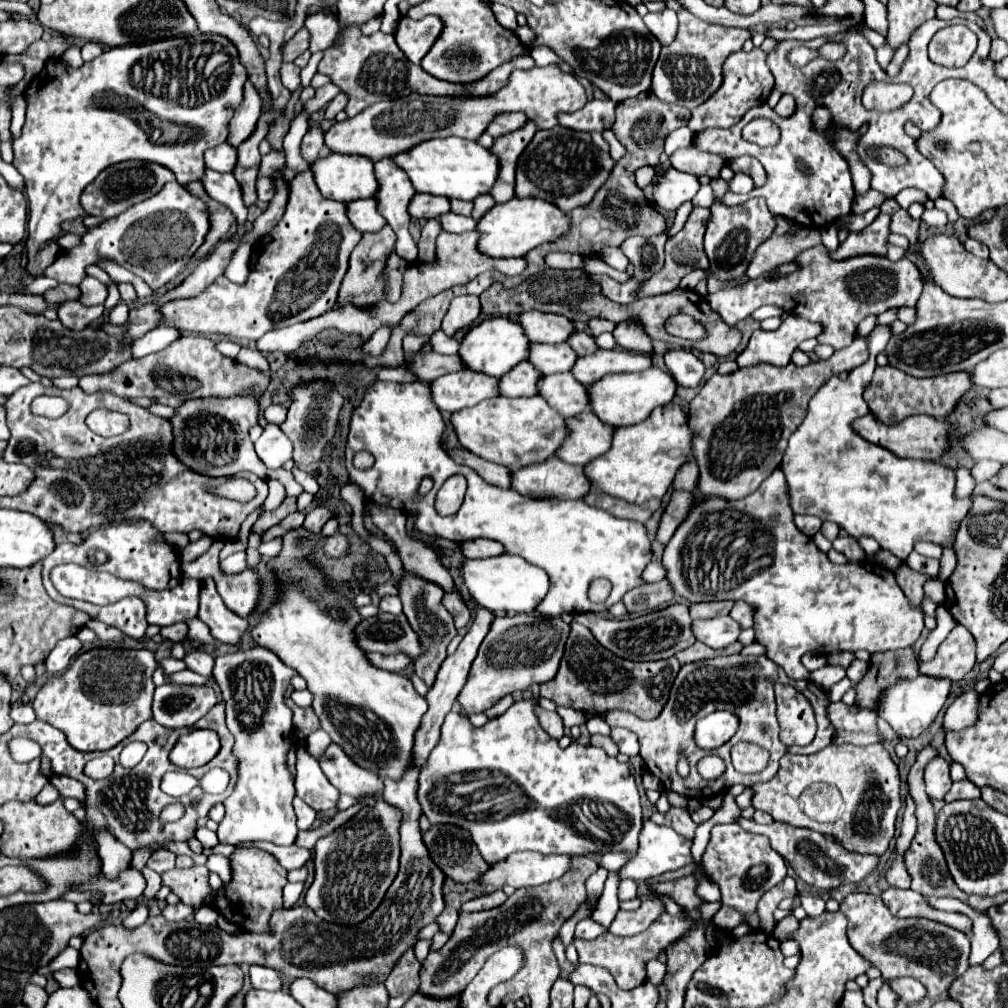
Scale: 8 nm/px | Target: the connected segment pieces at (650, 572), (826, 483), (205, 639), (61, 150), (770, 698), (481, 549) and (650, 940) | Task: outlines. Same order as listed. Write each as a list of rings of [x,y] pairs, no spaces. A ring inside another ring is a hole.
[[[651,561],[651,563],[647,565],[645,573],[643,573],[643,579],[645,579],[647,583],[653,583],[653,581],[663,579],[665,573],[667,573],[667,571],[665,571],[665,567],[661,565],[661,561]]]
[[[869,359],[855,367],[843,381],[839,377],[831,377],[809,401],[807,417],[789,437],[789,447],[781,461],[781,469],[785,471],[789,485],[791,507],[795,513],[809,513],[821,521],[837,523],[851,537],[869,535],[901,561],[907,559],[907,555],[913,551],[913,545],[923,539],[953,549],[955,531],[973,503],[973,495],[965,499],[955,497],[955,471],[935,461],[897,457],[887,449],[865,441],[851,427],[853,419],[869,413],[867,403],[863,401],[863,389],[871,381],[875,367],[875,359]]]
[[[197,617],[187,620],[186,623],[189,629],[189,633],[187,634],[188,640],[197,640],[202,642],[202,644],[209,644],[214,641],[208,626]]]
[[[129,45],[129,47],[111,47],[103,51],[97,59],[83,63],[79,69],[71,69],[61,59],[51,59],[45,67],[45,73],[31,81],[25,91],[27,99],[27,119],[22,128],[22,133],[13,141],[15,151],[13,167],[25,179],[25,193],[29,199],[29,219],[27,223],[27,259],[25,271],[31,277],[43,275],[44,270],[56,259],[60,247],[53,241],[61,235],[61,225],[65,221],[85,219],[87,213],[79,203],[79,195],[83,189],[109,165],[129,159],[143,159],[155,161],[171,169],[181,185],[199,181],[205,173],[203,153],[209,147],[217,147],[227,141],[229,121],[243,99],[243,83],[247,79],[247,69],[239,61],[239,53],[235,55],[235,47],[229,49],[231,61],[229,71],[225,73],[211,73],[205,77],[203,85],[193,85],[187,89],[187,105],[181,103],[179,97],[169,99],[167,87],[155,79],[155,59],[147,57],[147,45]],[[163,123],[189,123],[195,129],[195,137],[189,141],[177,143],[157,143],[157,135],[161,135]]]
[[[725,655],[725,657],[713,657],[713,659],[701,659],[701,661],[693,661],[693,663],[685,663],[671,687],[671,697],[669,703],[665,705],[665,709],[661,711],[661,715],[653,721],[641,721],[637,715],[631,715],[627,711],[609,711],[605,713],[605,721],[611,727],[625,727],[633,733],[637,733],[639,743],[641,743],[641,757],[645,761],[645,767],[649,773],[655,773],[665,789],[673,789],[677,793],[683,793],[687,797],[709,797],[709,795],[717,795],[719,791],[725,791],[729,787],[733,787],[735,783],[743,781],[743,775],[737,773],[731,765],[729,759],[729,751],[735,743],[739,741],[751,741],[751,743],[761,743],[763,747],[767,747],[767,751],[771,751],[771,761],[767,765],[767,769],[763,773],[751,775],[751,785],[761,783],[761,781],[769,781],[777,769],[779,769],[779,759],[789,751],[779,739],[775,739],[775,695],[773,695],[773,681],[781,681],[781,683],[789,683],[793,685],[797,691],[801,691],[811,705],[815,705],[815,717],[817,717],[817,725],[819,725],[819,733],[815,737],[815,741],[807,747],[795,747],[795,753],[803,753],[803,755],[811,755],[811,753],[819,753],[823,747],[827,747],[833,741],[833,725],[827,719],[827,705],[831,703],[827,693],[817,687],[813,681],[793,681],[785,675],[785,671],[781,671],[781,667],[777,667],[769,657],[755,657],[755,655]],[[711,711],[731,711],[733,715],[739,717],[739,731],[731,737],[729,743],[713,749],[713,751],[703,751],[695,745],[693,741],[693,729],[695,729],[695,717],[705,717]],[[685,755],[689,765],[691,765],[691,775],[687,779],[681,779],[677,775],[677,761],[679,757]],[[705,755],[719,755],[721,759],[725,759],[727,763],[727,771],[715,779],[715,781],[705,781],[699,773],[697,773],[697,761]]]
[[[473,539],[461,543],[461,551],[467,559],[481,559],[481,557],[503,555],[505,547],[501,547],[501,543],[495,543],[493,539]]]
[[[683,911],[681,915],[669,915],[663,913],[653,927],[649,927],[647,931],[643,931],[641,935],[635,937],[617,937],[617,935],[601,935],[599,939],[593,941],[585,941],[585,939],[573,939],[573,945],[579,951],[579,963],[589,963],[589,965],[597,965],[597,967],[605,967],[611,971],[611,975],[615,977],[617,985],[621,989],[635,989],[641,983],[645,983],[647,979],[647,971],[645,965],[651,959],[657,959],[657,955],[661,951],[665,951],[669,947],[669,943],[675,943],[677,939],[683,939],[685,935],[689,935],[689,931],[693,931],[695,921]]]

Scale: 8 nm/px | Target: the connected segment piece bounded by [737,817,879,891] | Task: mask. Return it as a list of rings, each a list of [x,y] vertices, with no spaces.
[[[741,817],[737,823],[751,833],[767,835],[771,839],[771,847],[793,867],[797,877],[803,879],[807,885],[821,889],[821,891],[829,891],[829,889],[835,889],[835,887],[851,883],[851,881],[857,883],[861,879],[865,879],[869,873],[873,873],[879,865],[879,855],[853,855],[853,851],[845,851],[841,847],[841,843],[837,843],[835,839],[829,839],[817,831],[807,831],[801,827],[777,823],[777,821],[773,821],[769,825],[759,825],[753,819],[745,819],[745,817]]]

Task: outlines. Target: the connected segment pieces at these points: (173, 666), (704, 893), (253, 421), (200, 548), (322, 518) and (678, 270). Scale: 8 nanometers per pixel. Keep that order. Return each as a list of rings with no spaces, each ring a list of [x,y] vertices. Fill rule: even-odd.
[[[167,657],[167,659],[161,661],[161,667],[163,667],[165,673],[171,675],[171,673],[177,673],[177,671],[183,671],[185,669],[185,663],[179,661],[179,659],[175,659],[175,657]]]
[[[697,865],[697,871],[695,871],[695,877],[699,881],[699,887],[697,887],[697,895],[705,901],[721,901],[721,893],[719,893],[719,887],[703,873],[703,867]]]
[[[233,397],[233,399],[189,399],[179,407],[179,413],[171,417],[173,425],[173,451],[175,455],[197,473],[209,477],[227,477],[241,471],[253,471],[261,479],[276,479],[282,482],[286,495],[298,497],[304,490],[298,484],[291,471],[284,468],[269,469],[257,457],[253,443],[249,439],[249,427],[257,425],[259,403],[253,397]]]
[[[203,535],[203,537],[197,539],[197,541],[191,541],[191,543],[181,551],[181,559],[183,559],[185,563],[197,559],[199,555],[203,555],[203,553],[211,547],[211,543],[213,543],[213,537],[209,537],[209,535]]]
[[[315,507],[311,509],[307,515],[305,515],[305,521],[303,521],[303,527],[307,531],[313,531],[313,535],[321,535],[321,529],[323,525],[331,519],[329,511],[325,507]]]
[[[693,207],[685,227],[673,237],[667,241],[665,245],[665,253],[667,253],[667,259],[665,259],[665,265],[659,273],[655,273],[651,279],[647,279],[645,283],[641,283],[641,291],[637,291],[639,295],[659,295],[659,293],[667,293],[671,289],[675,289],[681,281],[683,275],[687,275],[689,271],[693,269],[707,269],[709,267],[709,261],[707,261],[707,255],[703,251],[703,233],[705,233],[705,223],[709,219],[709,209],[707,207]]]

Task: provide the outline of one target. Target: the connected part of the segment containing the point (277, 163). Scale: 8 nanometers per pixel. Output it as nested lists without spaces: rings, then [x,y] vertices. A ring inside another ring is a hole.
[[[285,149],[281,151],[271,151],[269,155],[263,155],[263,161],[261,161],[261,169],[259,169],[259,175],[273,175],[277,171],[281,171],[285,167]]]

